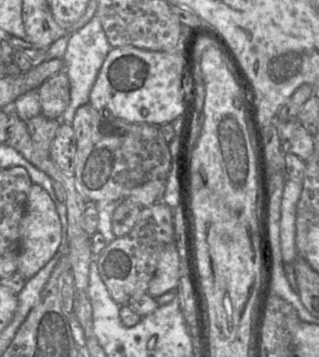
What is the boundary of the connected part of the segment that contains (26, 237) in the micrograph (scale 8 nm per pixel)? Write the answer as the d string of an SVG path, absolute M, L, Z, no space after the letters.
M32 184L25 213L19 225L19 255L17 272L26 279L36 275L55 255L61 243L61 223L49 194L40 185Z

